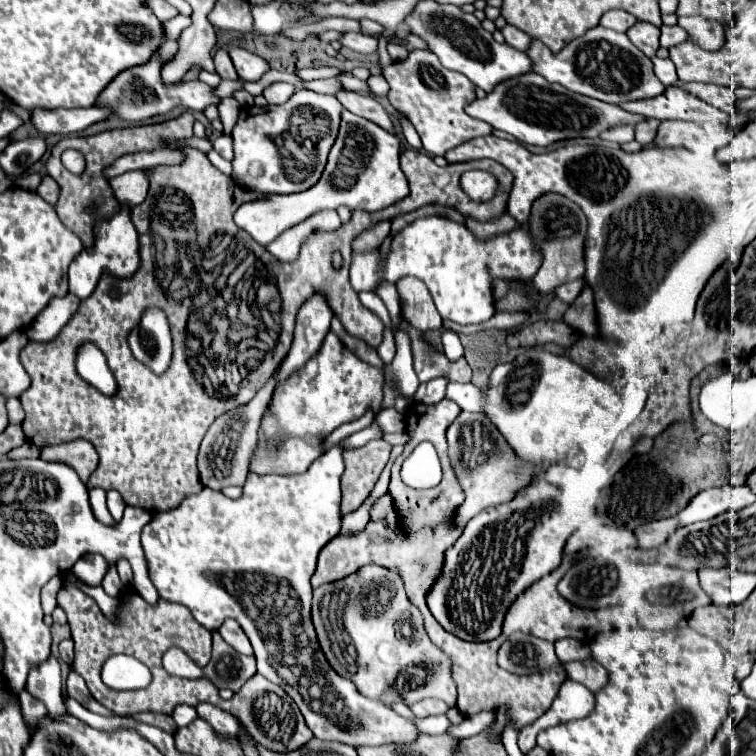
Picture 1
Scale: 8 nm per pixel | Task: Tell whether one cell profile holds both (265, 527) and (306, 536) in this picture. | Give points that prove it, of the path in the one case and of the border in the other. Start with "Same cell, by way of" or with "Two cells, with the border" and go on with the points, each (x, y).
Same cell, by way of (303, 535)

